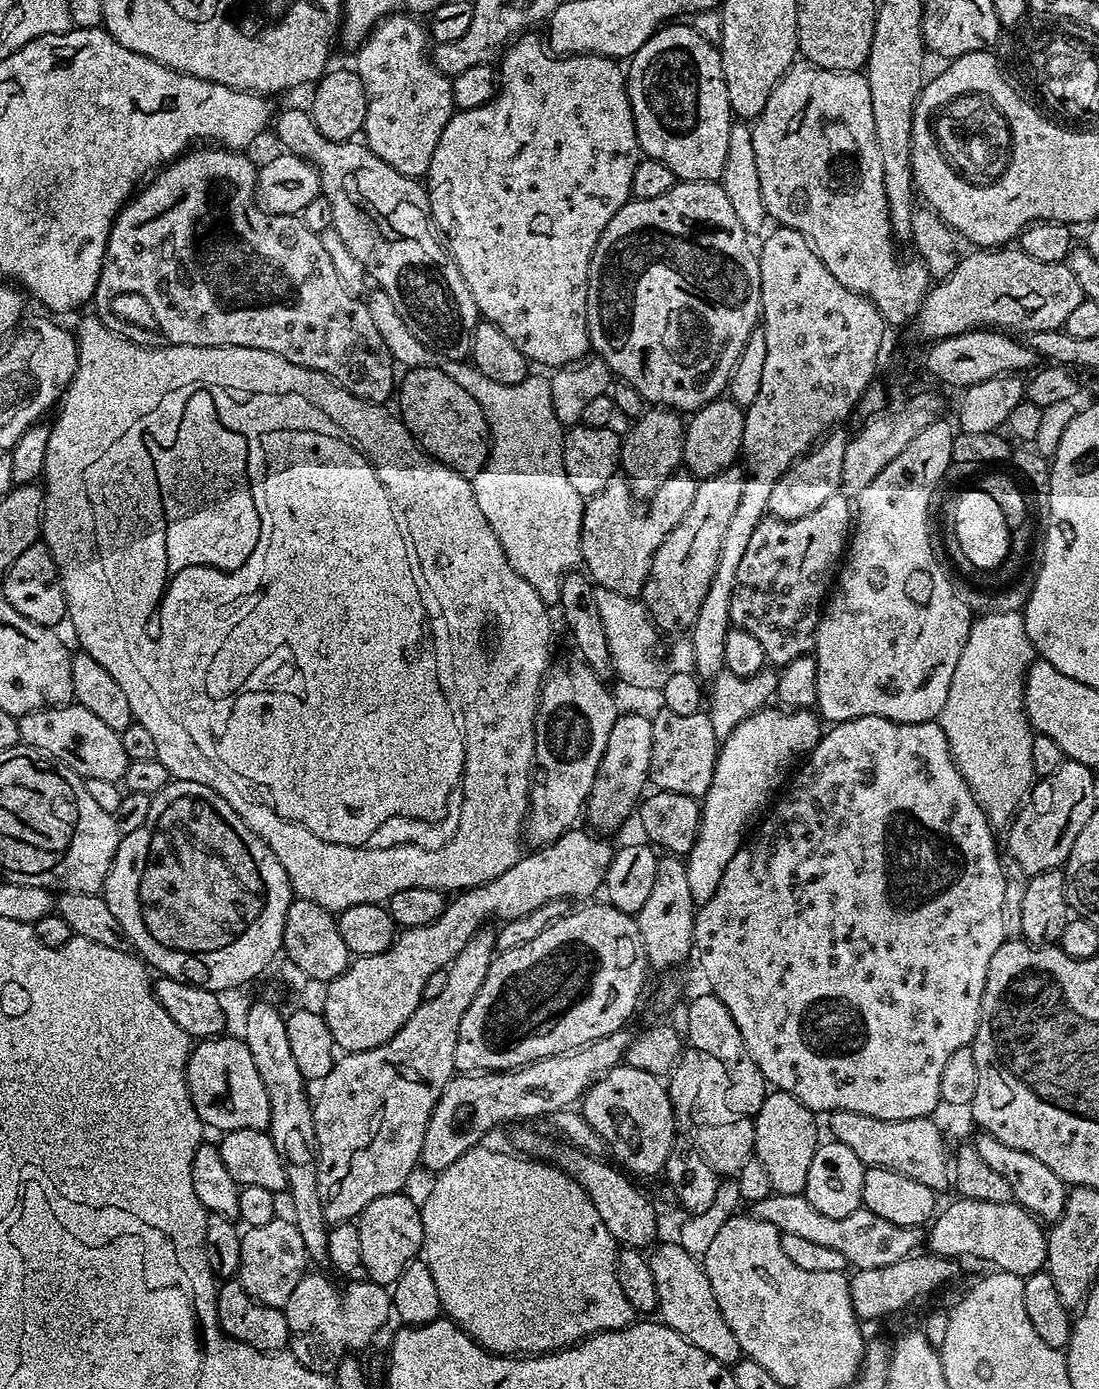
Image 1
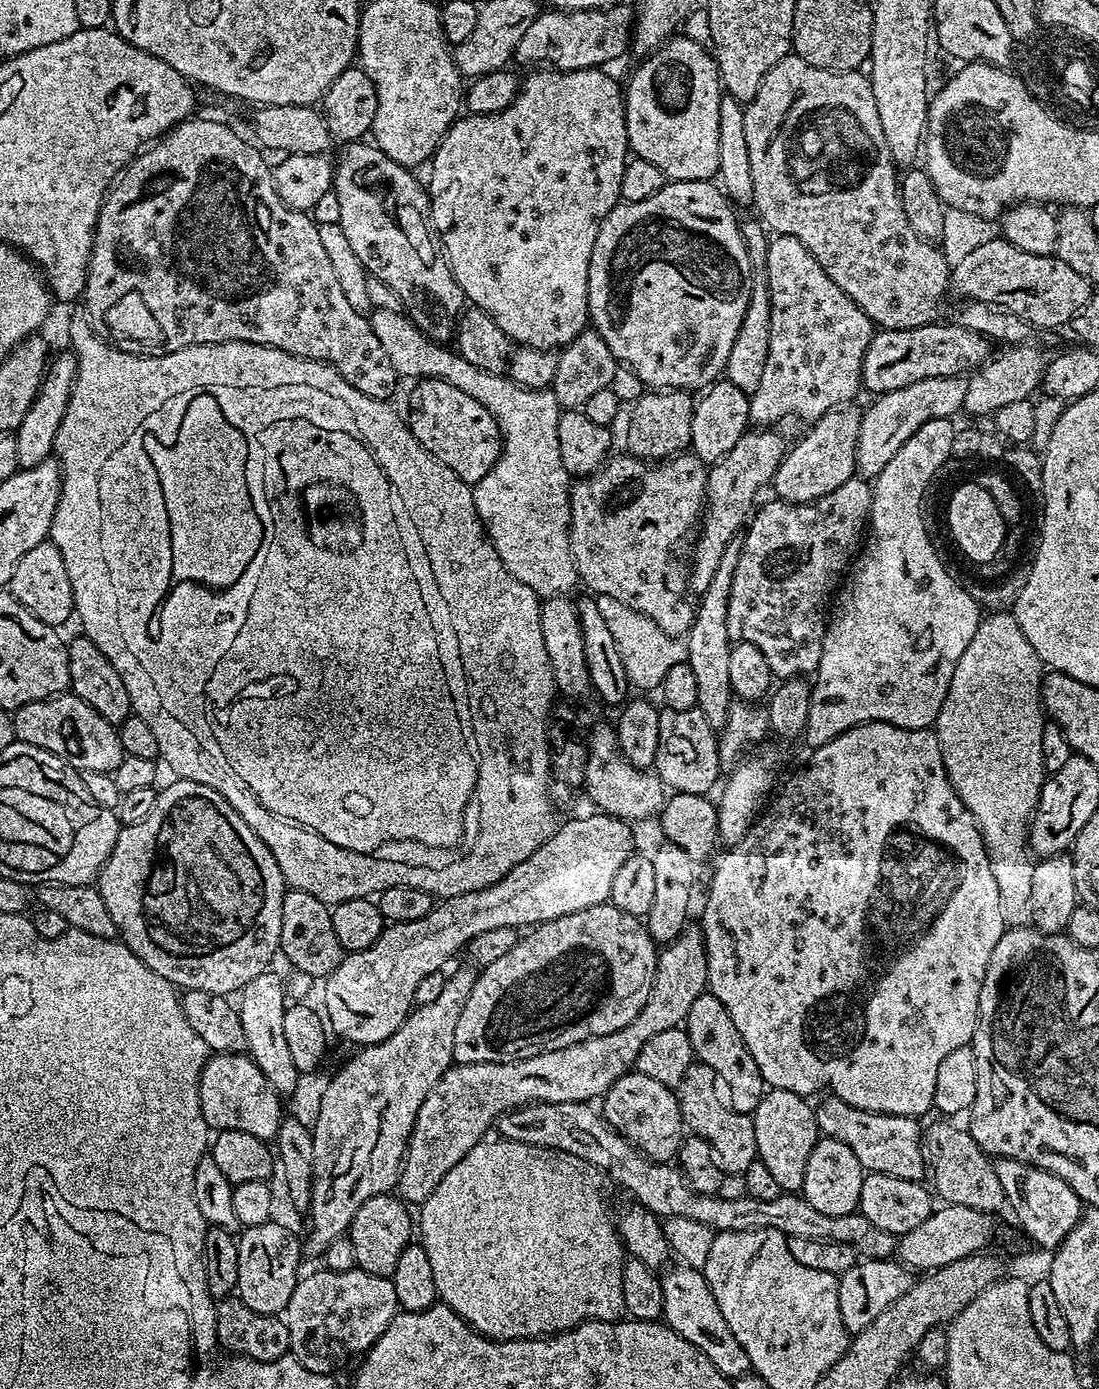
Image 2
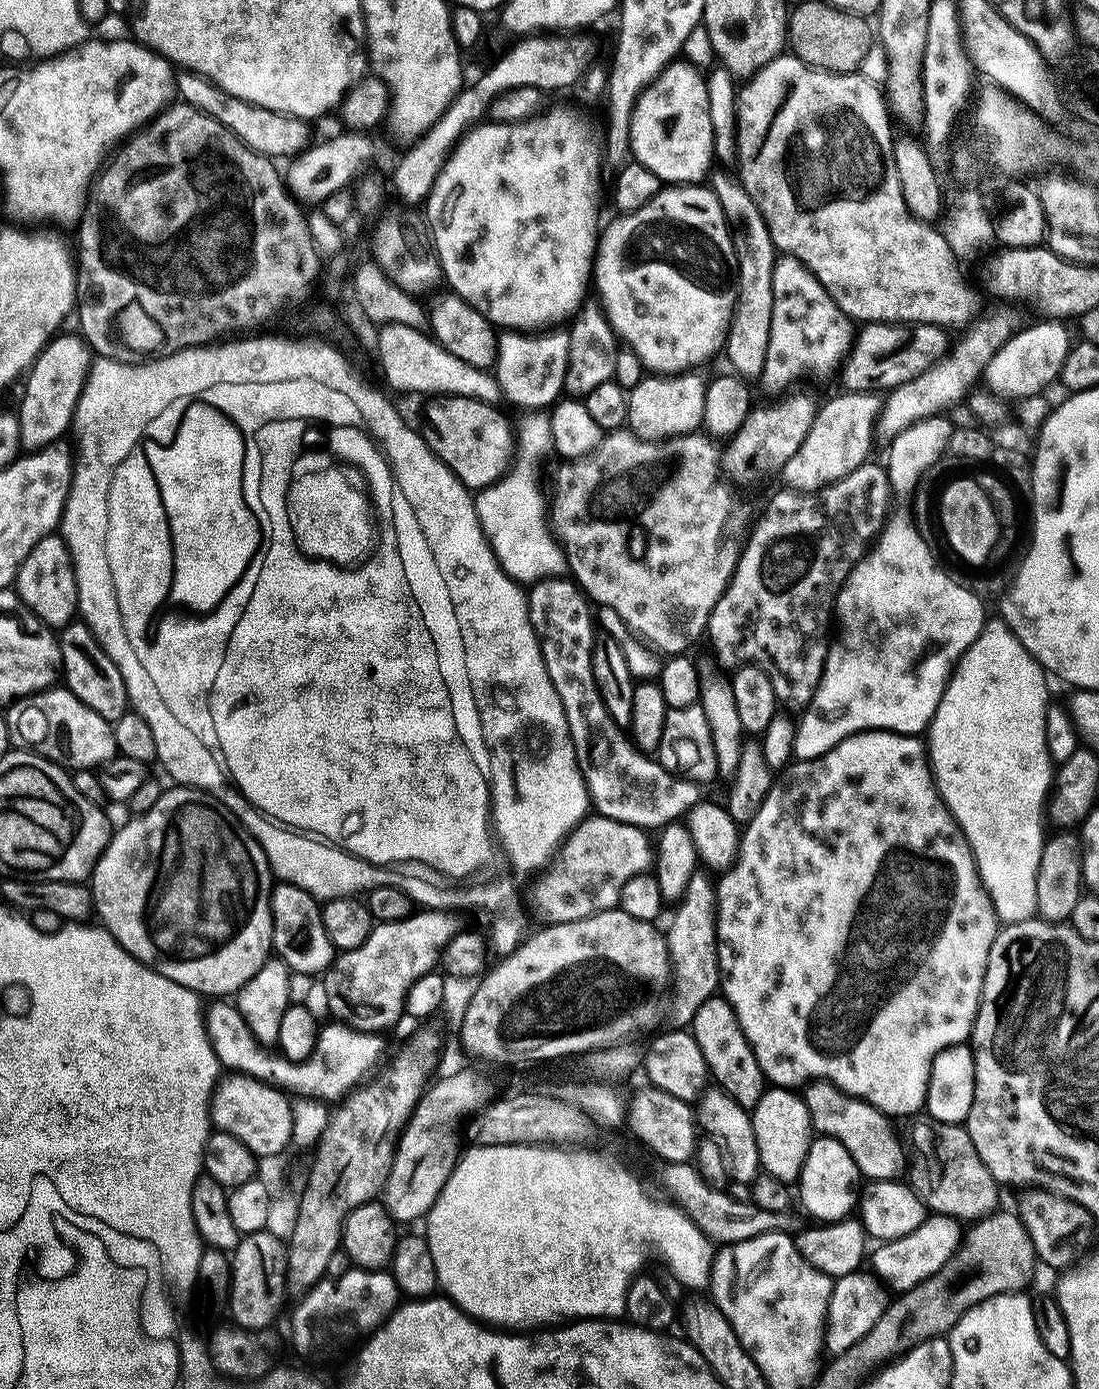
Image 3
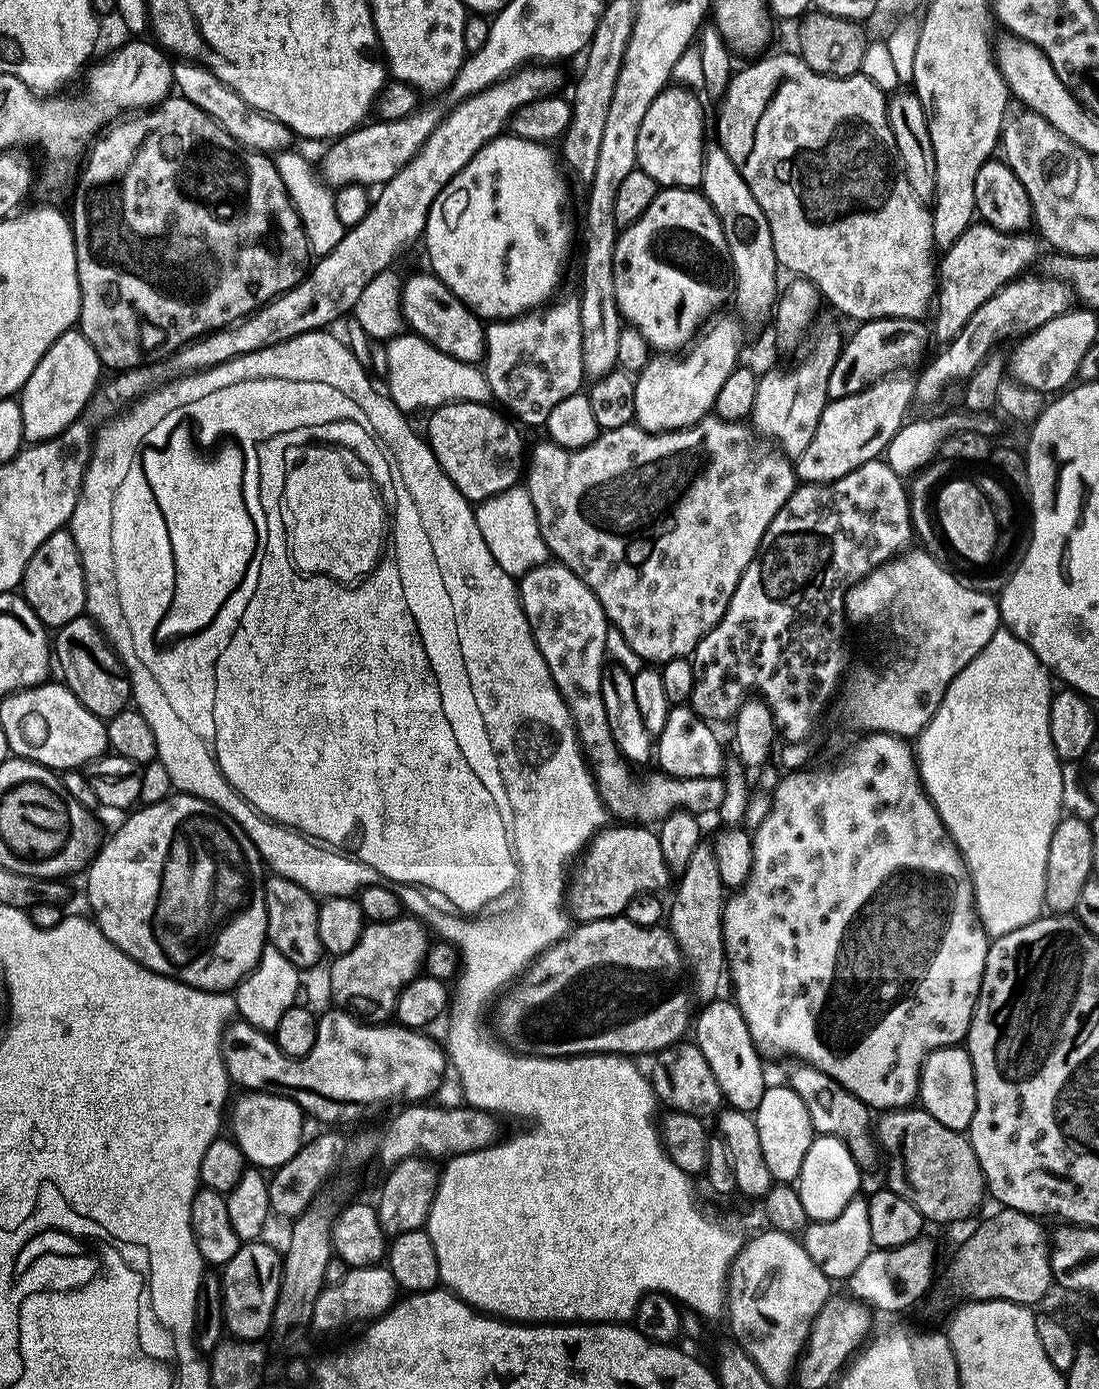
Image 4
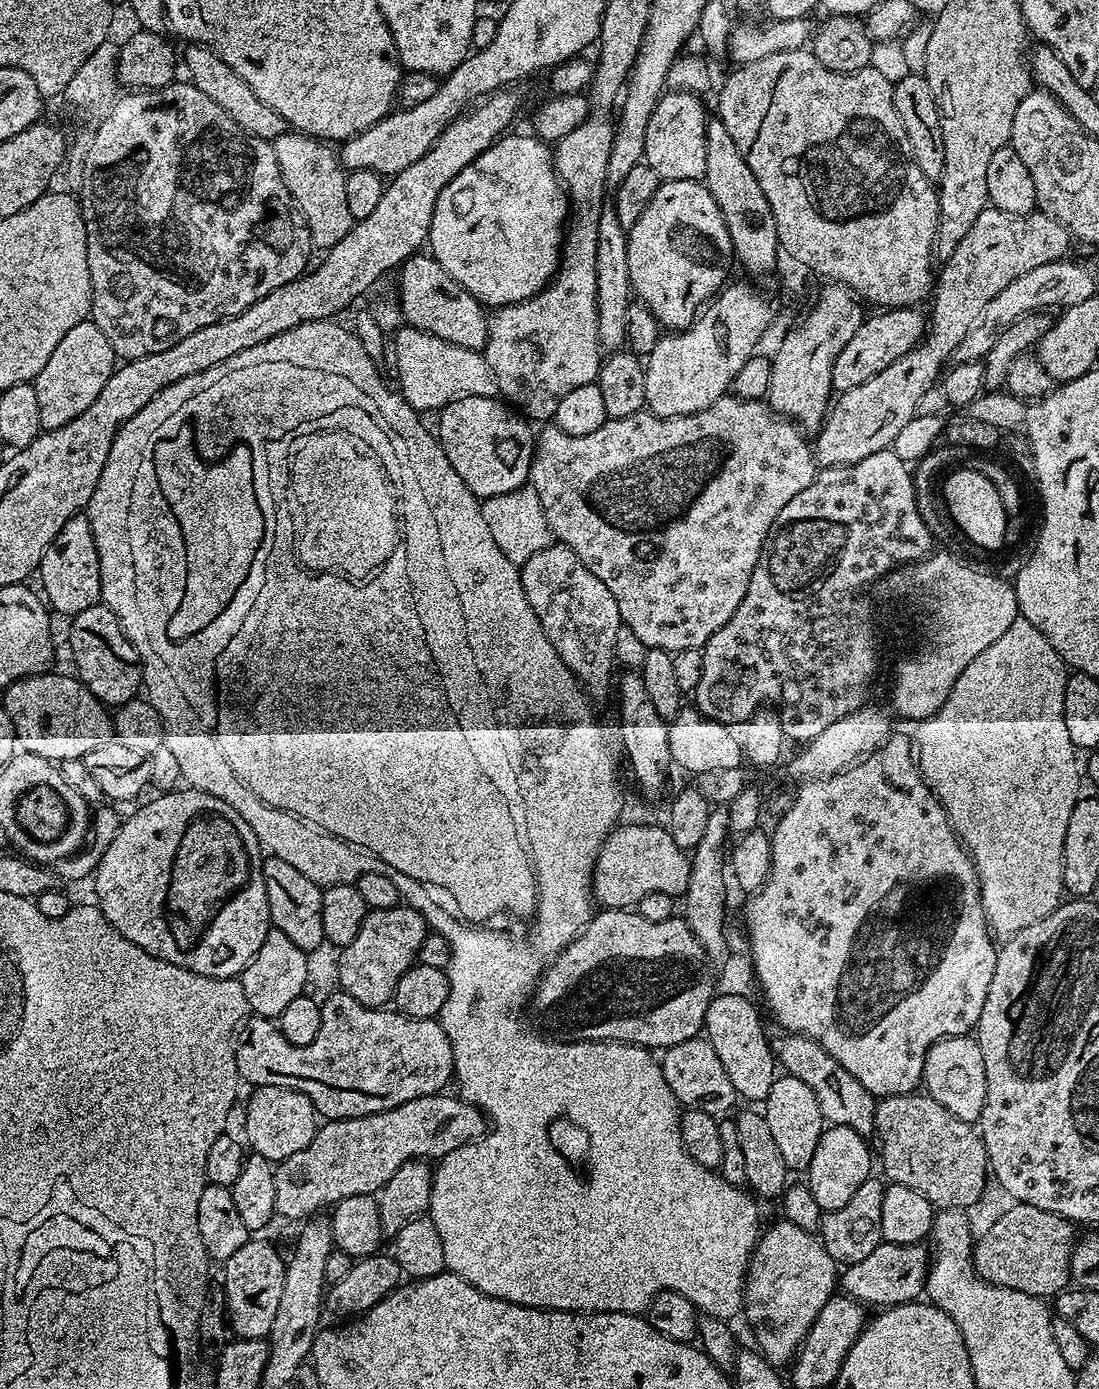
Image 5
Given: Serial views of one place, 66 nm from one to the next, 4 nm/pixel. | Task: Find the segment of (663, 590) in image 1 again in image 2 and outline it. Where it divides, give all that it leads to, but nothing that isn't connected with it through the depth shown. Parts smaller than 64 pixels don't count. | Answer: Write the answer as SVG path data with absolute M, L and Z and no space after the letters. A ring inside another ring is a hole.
M749 430L742 438L738 438L738 446L734 446L730 454L708 468L706 503L698 524L700 537L692 552L692 564L690 560L690 588L693 593L702 594L710 586L710 578L714 578L718 562L722 562L726 546L731 540L737 539L749 523L754 512L752 503L763 484L764 487L771 485L772 476L778 470L785 451L786 443L776 430Z

